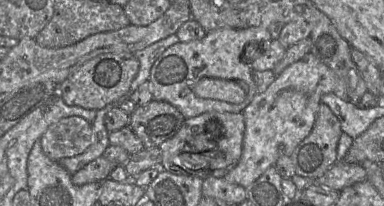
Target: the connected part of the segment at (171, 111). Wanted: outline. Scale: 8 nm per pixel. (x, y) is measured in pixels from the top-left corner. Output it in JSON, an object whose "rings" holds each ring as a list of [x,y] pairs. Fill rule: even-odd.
{"rings":[[[153,99],[136,106],[130,114],[129,127],[141,140],[144,148],[153,148],[172,138],[184,120],[184,116],[175,106]]]}

